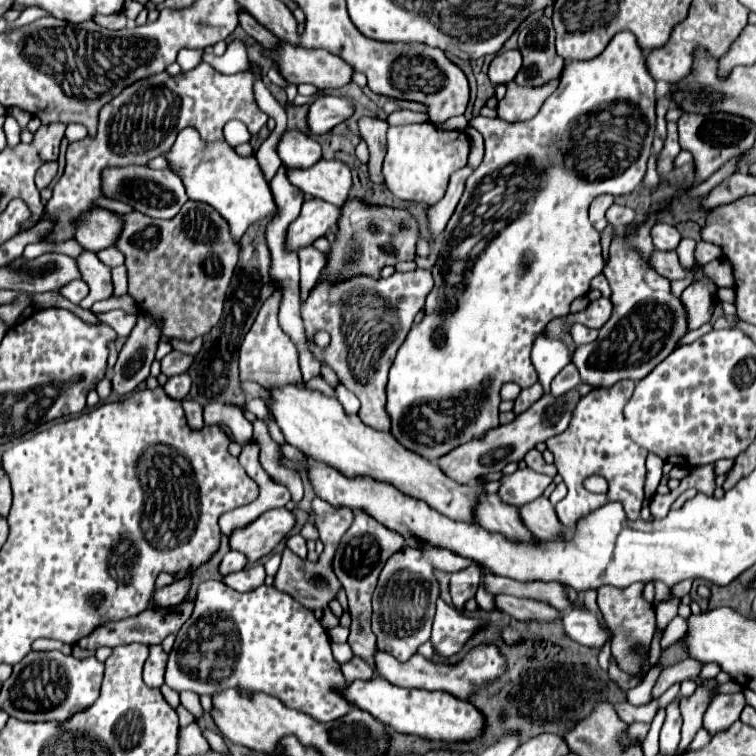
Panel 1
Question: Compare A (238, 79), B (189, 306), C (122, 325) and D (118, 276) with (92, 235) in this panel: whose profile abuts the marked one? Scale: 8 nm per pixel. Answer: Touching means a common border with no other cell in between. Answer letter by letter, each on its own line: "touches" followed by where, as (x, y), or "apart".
A: touches (79, 219)
B: touches (119, 231)
C: apart
D: apart

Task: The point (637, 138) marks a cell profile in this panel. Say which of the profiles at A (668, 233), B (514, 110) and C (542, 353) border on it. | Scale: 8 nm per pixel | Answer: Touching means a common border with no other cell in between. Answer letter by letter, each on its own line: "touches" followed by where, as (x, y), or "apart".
A: apart
B: touches (535, 115)
C: touches (530, 357)

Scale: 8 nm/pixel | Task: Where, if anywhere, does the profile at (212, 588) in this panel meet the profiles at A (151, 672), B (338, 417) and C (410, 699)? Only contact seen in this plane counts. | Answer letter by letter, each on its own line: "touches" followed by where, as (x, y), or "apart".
A: touches (165, 668)
B: apart
C: touches (345, 698)

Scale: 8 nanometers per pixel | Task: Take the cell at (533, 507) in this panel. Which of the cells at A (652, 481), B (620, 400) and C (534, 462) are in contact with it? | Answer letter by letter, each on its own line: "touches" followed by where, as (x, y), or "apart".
A: apart
B: touches (559, 519)
C: apart

